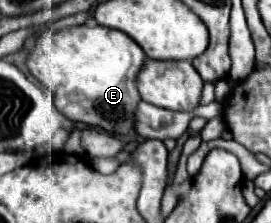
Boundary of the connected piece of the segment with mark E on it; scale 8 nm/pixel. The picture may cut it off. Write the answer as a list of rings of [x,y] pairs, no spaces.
[[[78,25],[62,31],[48,29],[36,41],[26,61],[30,73],[54,93],[54,103],[64,117],[126,139],[136,137],[136,107],[140,103],[136,79],[144,63],[146,53],[134,39],[100,25]]]

